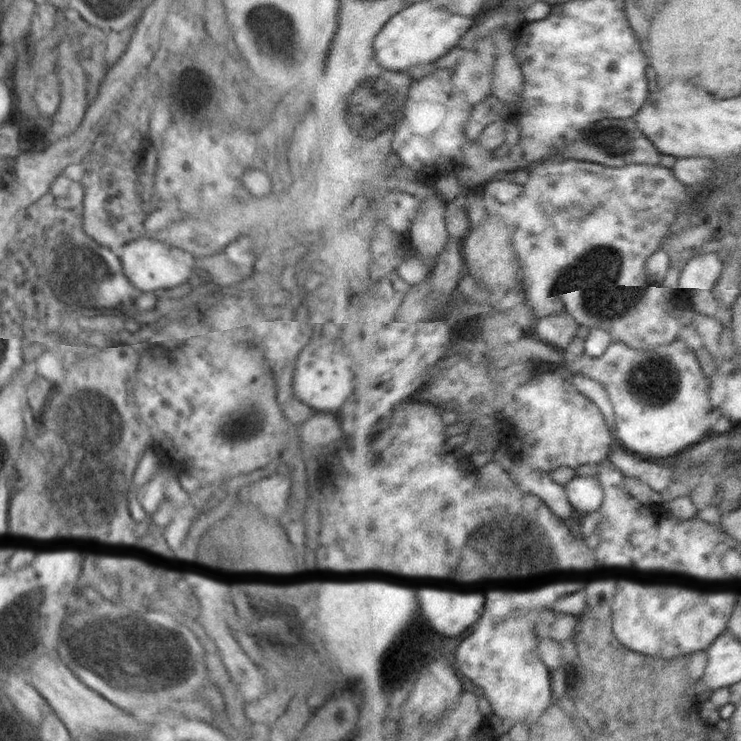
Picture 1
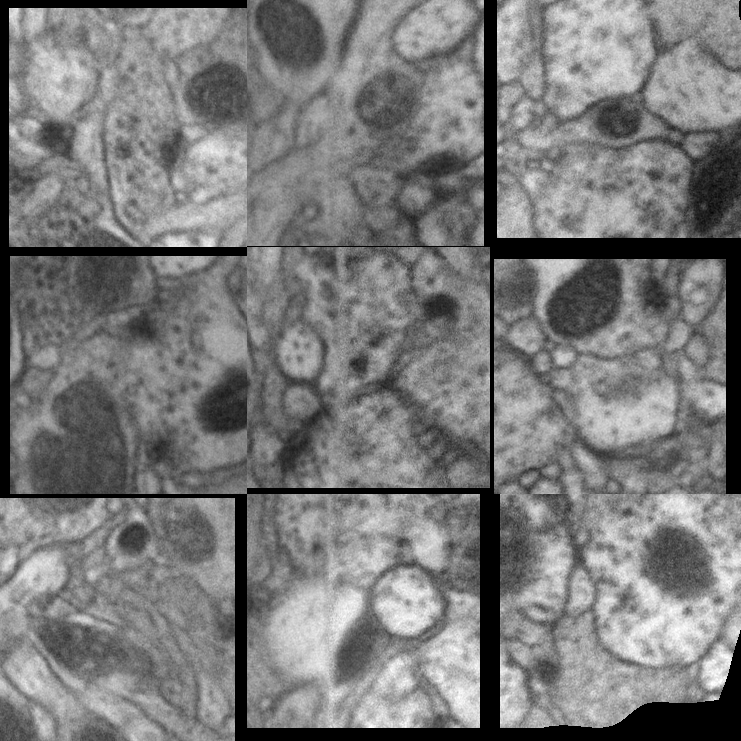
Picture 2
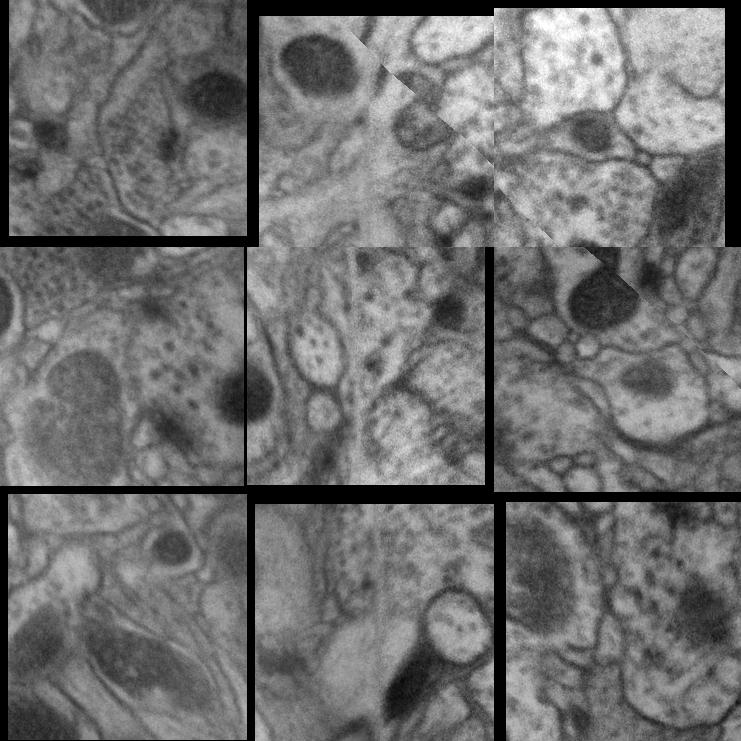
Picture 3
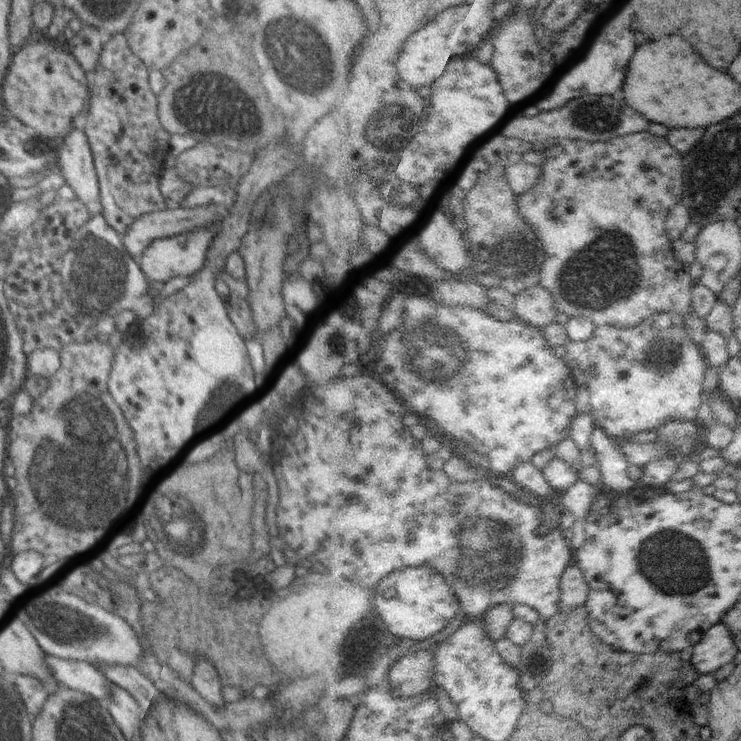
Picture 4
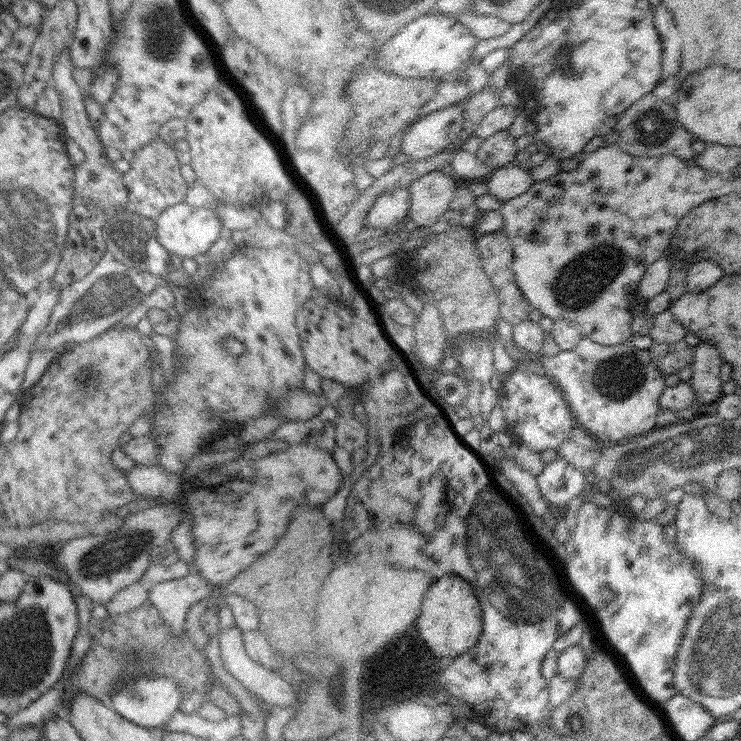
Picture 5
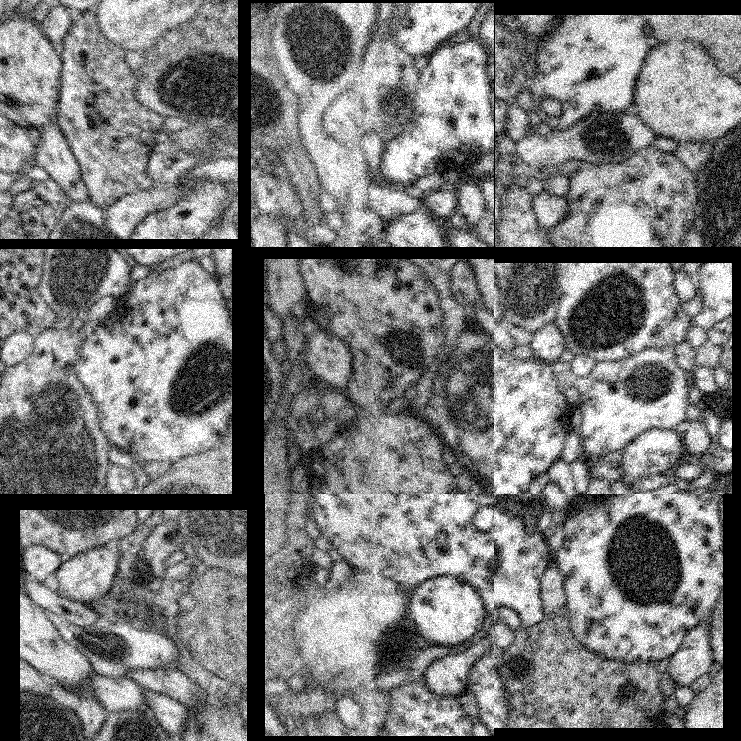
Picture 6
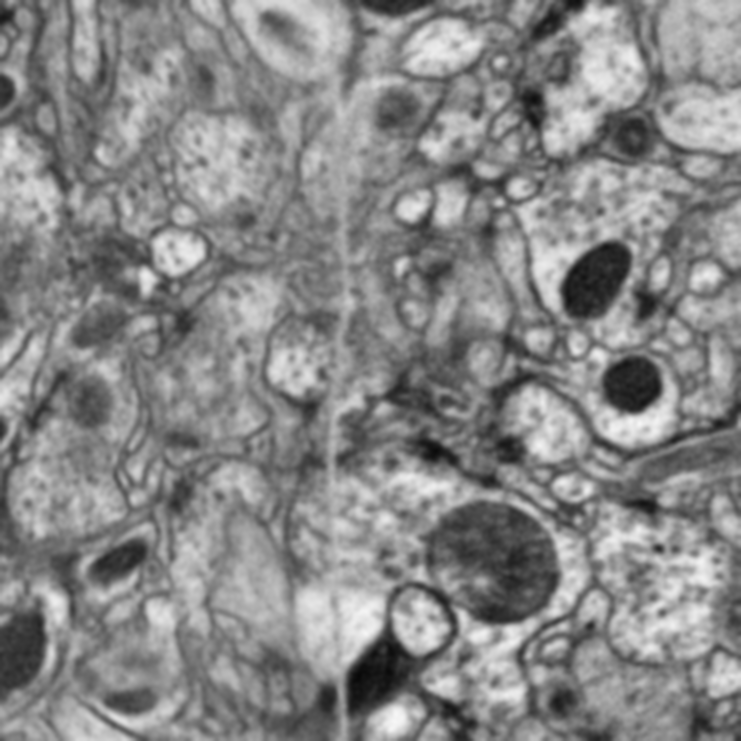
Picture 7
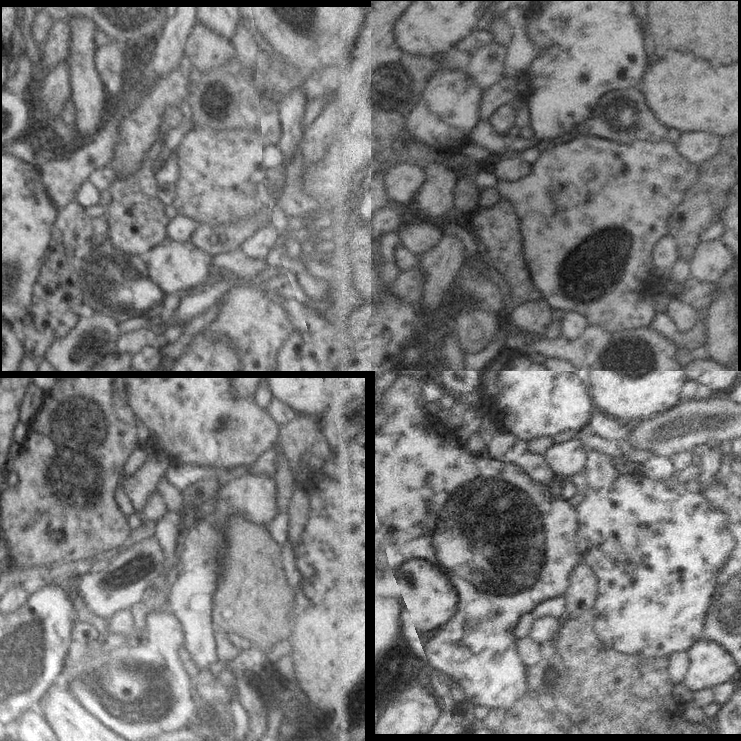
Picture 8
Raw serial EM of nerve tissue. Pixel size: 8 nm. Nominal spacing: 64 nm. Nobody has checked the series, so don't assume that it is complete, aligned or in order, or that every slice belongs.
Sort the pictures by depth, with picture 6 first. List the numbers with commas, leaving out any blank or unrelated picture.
6, 4, 2, 3, 1, 8, 7, 5

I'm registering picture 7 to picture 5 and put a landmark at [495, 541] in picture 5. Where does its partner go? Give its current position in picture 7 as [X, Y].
[463, 557]

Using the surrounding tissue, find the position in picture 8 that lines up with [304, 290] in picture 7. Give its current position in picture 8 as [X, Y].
[302, 274]

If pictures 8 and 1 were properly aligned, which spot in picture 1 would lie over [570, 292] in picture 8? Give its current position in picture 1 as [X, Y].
[594, 306]

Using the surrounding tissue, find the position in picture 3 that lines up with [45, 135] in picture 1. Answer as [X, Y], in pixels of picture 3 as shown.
[61, 129]

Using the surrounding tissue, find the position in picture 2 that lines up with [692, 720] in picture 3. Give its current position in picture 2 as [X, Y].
[669, 658]

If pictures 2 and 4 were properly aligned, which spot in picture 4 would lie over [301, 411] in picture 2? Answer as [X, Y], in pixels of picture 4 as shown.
[287, 392]

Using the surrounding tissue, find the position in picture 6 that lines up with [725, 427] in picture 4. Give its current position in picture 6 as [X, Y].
[701, 438]

